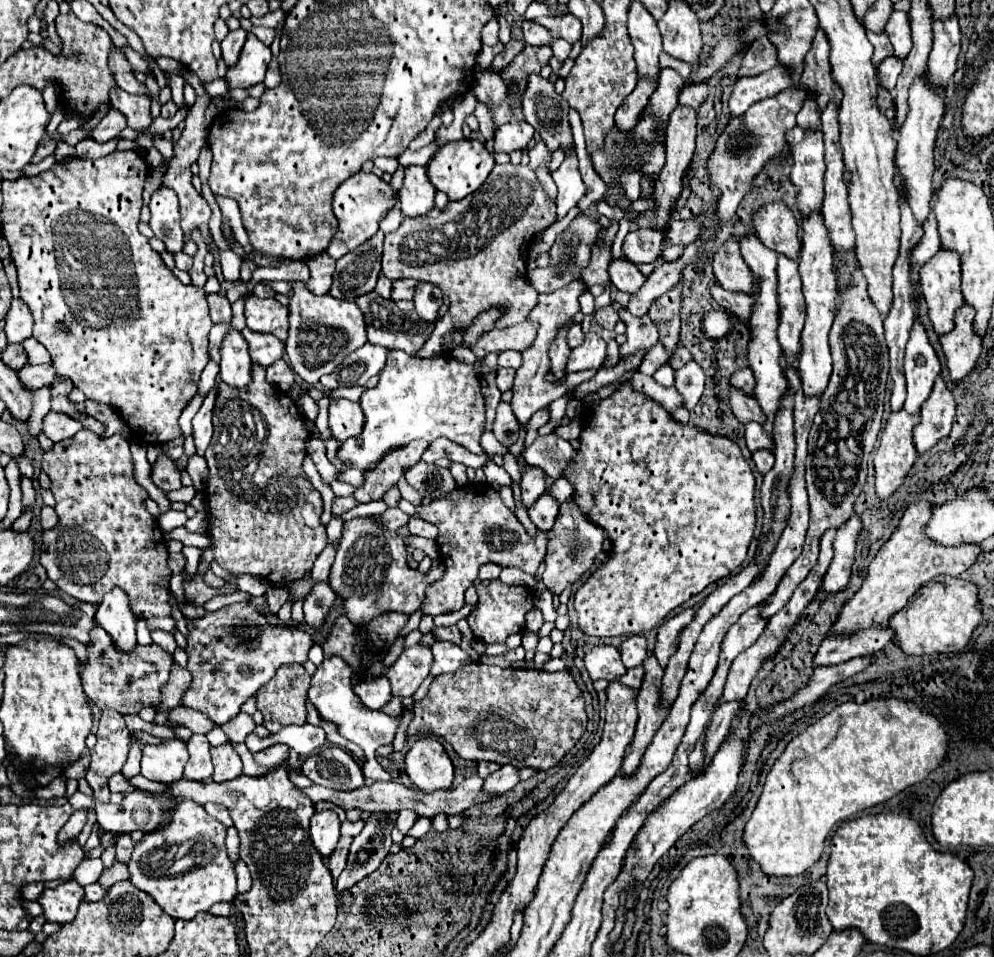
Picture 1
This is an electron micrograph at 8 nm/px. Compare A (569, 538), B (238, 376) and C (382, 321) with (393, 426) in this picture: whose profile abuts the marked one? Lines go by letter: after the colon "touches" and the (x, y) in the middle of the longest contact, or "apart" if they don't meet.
A: apart
B: apart
C: touches (404, 352)

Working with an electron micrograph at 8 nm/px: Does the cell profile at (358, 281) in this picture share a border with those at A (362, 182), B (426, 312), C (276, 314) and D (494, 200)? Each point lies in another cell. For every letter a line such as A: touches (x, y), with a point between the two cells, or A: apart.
A: touches (358, 245)
B: apart
C: apart
D: touches (381, 253)

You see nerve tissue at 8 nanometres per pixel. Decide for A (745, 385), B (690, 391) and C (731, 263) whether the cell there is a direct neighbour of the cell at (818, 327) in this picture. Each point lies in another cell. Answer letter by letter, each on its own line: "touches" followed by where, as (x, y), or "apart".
A: apart
B: apart
C: apart

